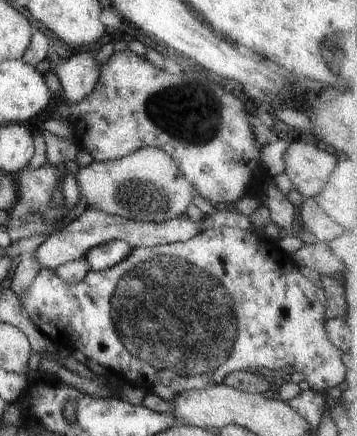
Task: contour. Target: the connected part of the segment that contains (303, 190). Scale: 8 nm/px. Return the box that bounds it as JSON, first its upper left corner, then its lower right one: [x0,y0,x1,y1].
[284,139,338,199]

